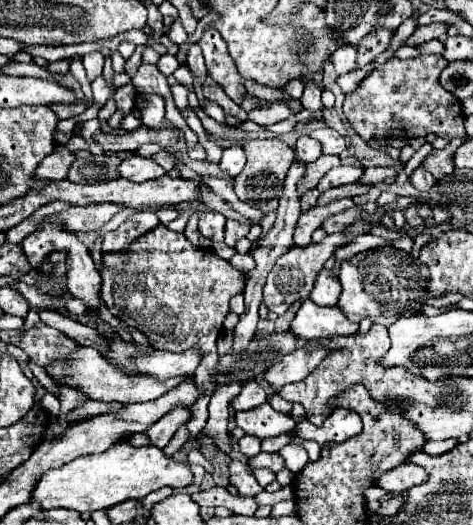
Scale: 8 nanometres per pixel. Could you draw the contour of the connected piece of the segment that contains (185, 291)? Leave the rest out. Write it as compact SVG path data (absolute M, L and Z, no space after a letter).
M156 225L152 231L146 235L138 237L132 241L124 251L118 253L104 253L102 255L102 265L100 265L100 275L102 275L102 301L110 309L114 317L124 321L128 327L138 329L144 333L154 349L164 349L172 353L184 353L186 349L198 349L202 359L200 365L196 367L194 381L208 393L202 399L190 407L190 419L188 419L188 429L192 431L192 441L202 433L202 427L206 425L208 419L208 401L212 395L212 381L208 381L214 375L214 367L218 366L219 355L216 353L216 339L222 331L222 321L228 315L230 309L230 297L238 295L244 291L244 275L236 271L228 261L220 259L214 251L210 249L198 249L194 247L184 233L170 231L164 225Z

